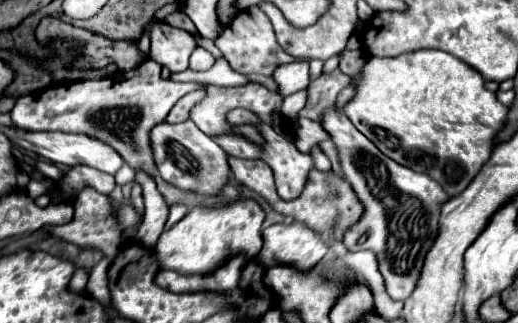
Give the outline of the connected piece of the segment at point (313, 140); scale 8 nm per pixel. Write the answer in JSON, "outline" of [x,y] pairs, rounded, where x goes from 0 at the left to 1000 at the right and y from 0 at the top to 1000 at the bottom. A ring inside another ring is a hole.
{"outline":[[[575,362],[575,381],[579,381],[579,393],[571,406],[568,443],[583,474],[595,474],[606,449],[614,449],[625,430],[637,430],[637,418],[629,418],[629,399],[622,393],[622,381],[598,375],[587,362]]]}

